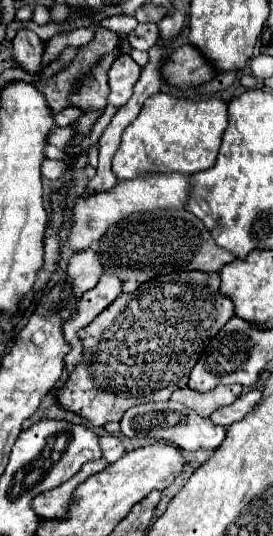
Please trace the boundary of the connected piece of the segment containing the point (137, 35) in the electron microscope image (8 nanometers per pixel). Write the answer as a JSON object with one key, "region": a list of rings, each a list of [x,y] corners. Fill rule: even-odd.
{"region":[[[139,23],[129,35],[127,41],[131,47],[143,47],[143,51],[149,51],[159,41],[159,25],[157,23]]]}

